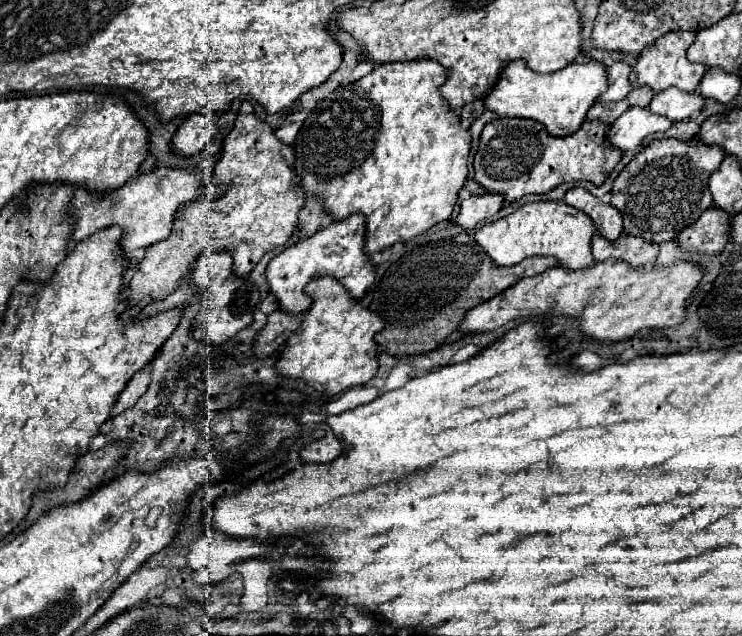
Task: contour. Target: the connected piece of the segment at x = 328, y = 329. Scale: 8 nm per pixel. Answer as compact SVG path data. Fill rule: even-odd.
M321 276L309 282L305 292L315 298L313 306L307 310L301 330L285 344L277 360L277 370L289 378L323 384L329 396L367 384L377 374L375 334L385 328L385 320L353 298L333 276Z

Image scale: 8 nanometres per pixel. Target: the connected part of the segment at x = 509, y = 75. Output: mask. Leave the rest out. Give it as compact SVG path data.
M523 60L505 66L493 92L485 98L485 108L507 118L533 118L543 122L549 134L569 136L577 132L585 120L587 110L607 90L607 66L595 60L573 62L563 70L539 74L533 72Z

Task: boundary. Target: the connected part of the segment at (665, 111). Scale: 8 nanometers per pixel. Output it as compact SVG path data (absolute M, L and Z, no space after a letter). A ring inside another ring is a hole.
M669 88L653 96L649 110L653 114L661 114L669 118L671 122L681 122L681 120L687 120L695 110L701 110L703 104L705 104L705 98L697 90L685 92L685 90Z

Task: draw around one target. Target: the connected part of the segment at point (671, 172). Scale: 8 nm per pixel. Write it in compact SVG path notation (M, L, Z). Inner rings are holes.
M653 140L613 182L611 204L623 214L623 232L655 244L677 238L685 226L691 226L709 206L713 206L709 176L721 166L723 158L725 152L719 146L707 146L701 140Z

